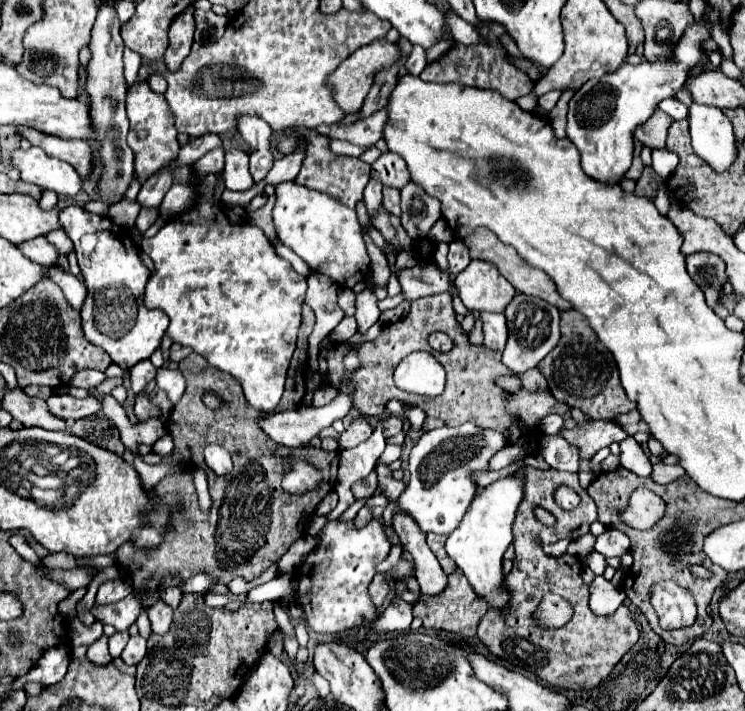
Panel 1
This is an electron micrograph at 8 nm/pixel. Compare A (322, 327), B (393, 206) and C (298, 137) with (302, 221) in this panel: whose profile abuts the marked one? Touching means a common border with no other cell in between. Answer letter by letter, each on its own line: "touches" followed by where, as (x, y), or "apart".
A: touches (326, 276)
B: apart
C: touches (324, 193)

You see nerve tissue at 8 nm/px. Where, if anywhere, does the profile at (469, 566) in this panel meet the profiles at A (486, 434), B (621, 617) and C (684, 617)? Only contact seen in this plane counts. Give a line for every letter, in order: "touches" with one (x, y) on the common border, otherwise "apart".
A: touches (463, 515)
B: touches (519, 505)
C: apart

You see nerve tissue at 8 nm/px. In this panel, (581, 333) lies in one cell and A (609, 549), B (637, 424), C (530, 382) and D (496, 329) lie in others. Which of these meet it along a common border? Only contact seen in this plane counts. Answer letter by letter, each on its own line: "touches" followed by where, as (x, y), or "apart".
A: apart
B: touches (623, 413)
C: touches (543, 377)
D: apart

